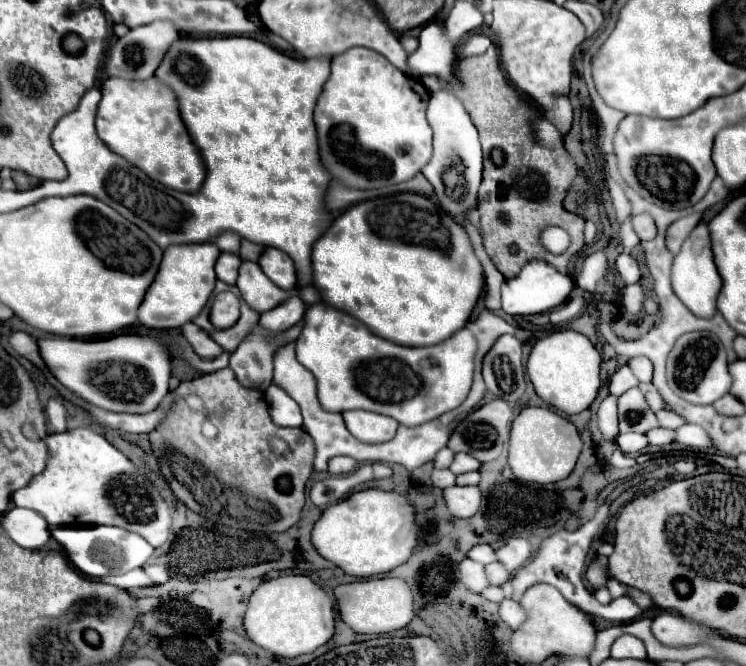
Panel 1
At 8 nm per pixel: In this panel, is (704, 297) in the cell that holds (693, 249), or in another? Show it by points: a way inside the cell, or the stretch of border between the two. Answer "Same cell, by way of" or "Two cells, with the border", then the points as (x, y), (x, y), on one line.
Same cell, by way of (696, 280)

